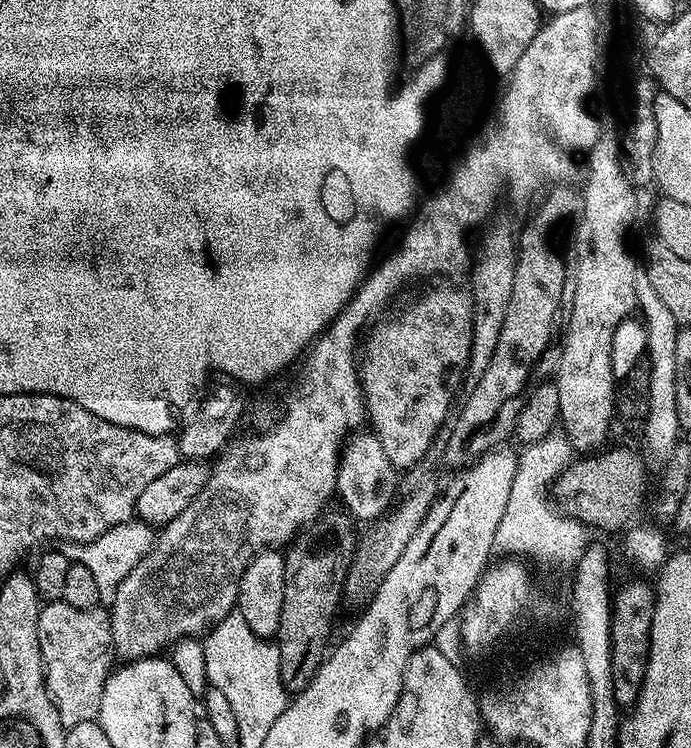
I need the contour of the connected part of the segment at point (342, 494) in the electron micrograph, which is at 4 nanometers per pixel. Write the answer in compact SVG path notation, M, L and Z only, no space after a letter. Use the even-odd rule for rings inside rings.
M356 434L345 443L340 453L340 465L336 471L336 491L338 500L341 500L343 507L346 509L353 521L370 520L376 522L381 519L393 507L397 501L396 496L396 476L398 469L390 462L390 458L386 458L386 450L382 450L382 442L378 442L375 434L367 434L368 436L360 436L364 434Z

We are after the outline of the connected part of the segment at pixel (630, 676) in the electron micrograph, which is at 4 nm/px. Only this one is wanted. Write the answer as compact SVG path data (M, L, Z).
M628 580L615 589L612 597L612 649L610 650L610 682L614 686L614 698L621 706L635 704L646 678L646 662L650 658L650 630L654 622L656 589L644 580Z

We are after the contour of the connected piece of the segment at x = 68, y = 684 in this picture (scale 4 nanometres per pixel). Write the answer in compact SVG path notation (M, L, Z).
M63 599L53 600L40 609L38 642L44 663L44 684L65 729L96 720L102 706L102 690L114 668L111 615L100 606L78 610Z

